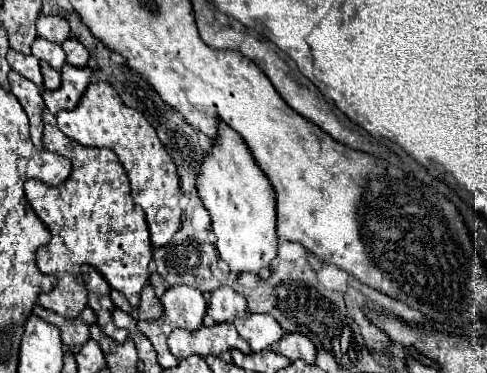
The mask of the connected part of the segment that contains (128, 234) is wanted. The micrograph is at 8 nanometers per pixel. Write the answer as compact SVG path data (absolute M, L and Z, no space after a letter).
M44 110L42 118L44 118L44 136L42 136L44 148L70 158L72 172L70 172L68 180L64 180L58 186L44 184L42 180L28 180L24 184L26 198L28 198L30 206L34 208L38 218L44 222L44 226L52 234L52 240L36 250L36 264L44 274L52 274L58 280L58 284L54 286L52 292L38 296L38 304L46 310L52 310L52 312L64 316L64 318L78 316L80 310L86 308L86 286L80 276L80 266L90 264L106 278L106 282L114 290L120 290L132 306L138 306L140 292L148 284L148 278L150 278L148 262L152 260L152 246L150 246L150 234L148 234L144 210L132 202L126 170L122 168L118 156L110 148L86 148L86 146L74 142L72 138L62 134L62 130L56 126L56 118L48 110Z

